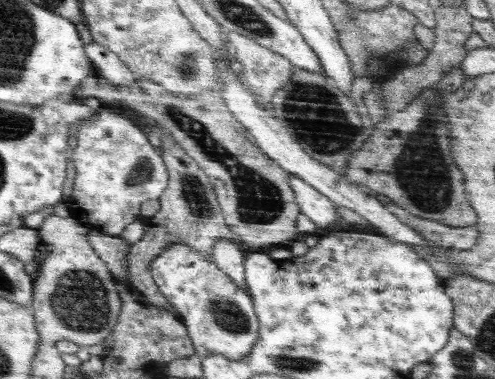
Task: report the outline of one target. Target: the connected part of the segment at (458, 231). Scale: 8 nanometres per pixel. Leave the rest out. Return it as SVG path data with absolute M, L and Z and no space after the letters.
M382 200L385 208L388 208L392 215L413 227L423 238L431 241L433 245L440 246L443 249L461 251L468 250L477 244L479 231L475 226L452 227L441 224L434 220L427 220L425 217L418 217L395 203Z

